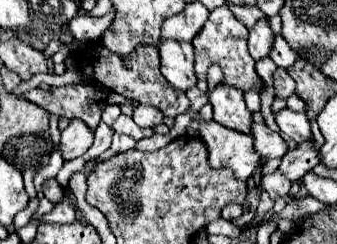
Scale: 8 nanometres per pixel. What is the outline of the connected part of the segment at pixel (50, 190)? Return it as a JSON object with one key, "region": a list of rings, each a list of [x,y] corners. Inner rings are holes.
{"region":[[[49,179],[49,181],[43,183],[43,193],[45,193],[47,199],[51,199],[53,203],[57,203],[63,197],[63,187],[55,179]]]}

